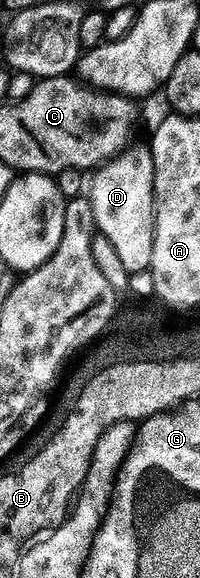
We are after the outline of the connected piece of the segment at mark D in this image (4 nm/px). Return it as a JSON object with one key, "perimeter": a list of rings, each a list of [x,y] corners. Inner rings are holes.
{"perimeter":[[[129,148],[111,162],[99,167],[92,176],[90,201],[97,231],[104,234],[110,244],[114,244],[114,249],[129,274],[149,269],[156,227],[154,160],[151,149]]]}

